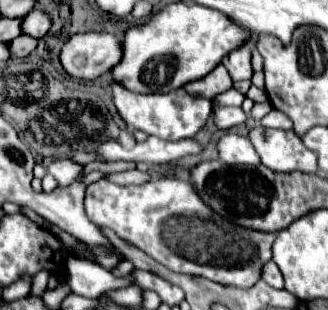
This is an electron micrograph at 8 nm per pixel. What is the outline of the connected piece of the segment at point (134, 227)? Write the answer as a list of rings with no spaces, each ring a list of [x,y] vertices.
[[[168,177],[126,187],[100,179],[86,189],[84,209],[96,227],[114,229],[120,239],[134,243],[170,271],[202,275],[216,283],[244,289],[258,281],[260,267],[270,261],[270,249],[276,239],[274,233],[250,231],[222,219],[202,203],[190,181]]]

